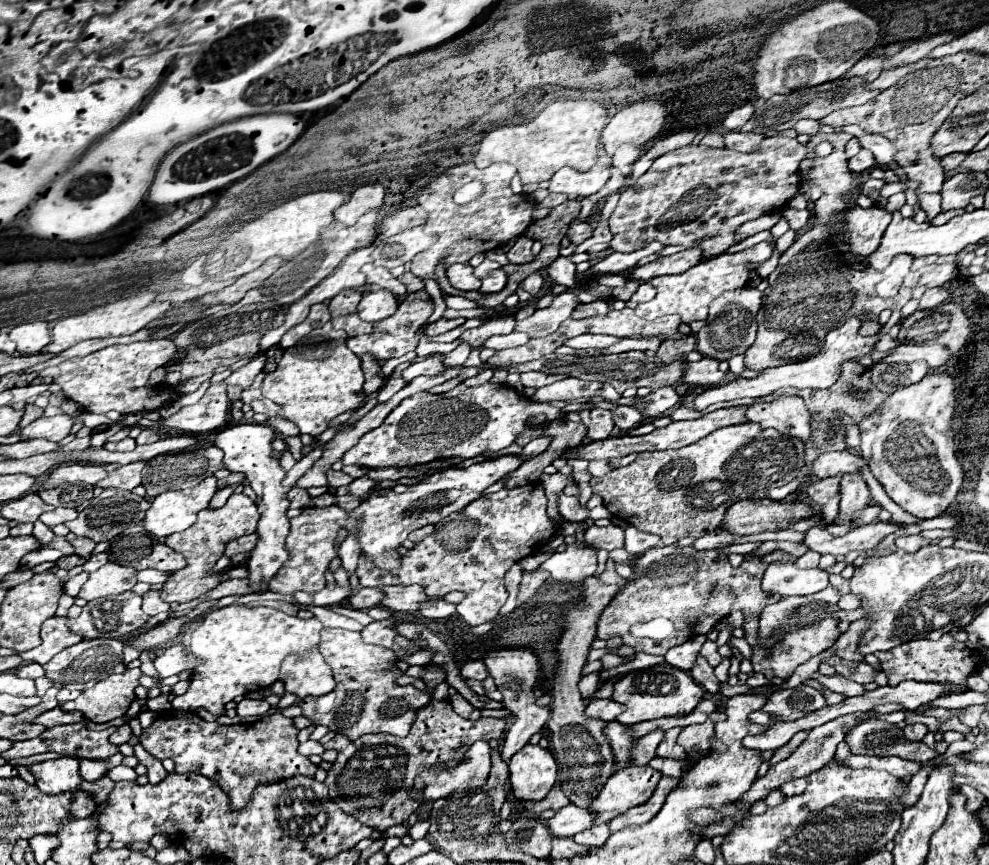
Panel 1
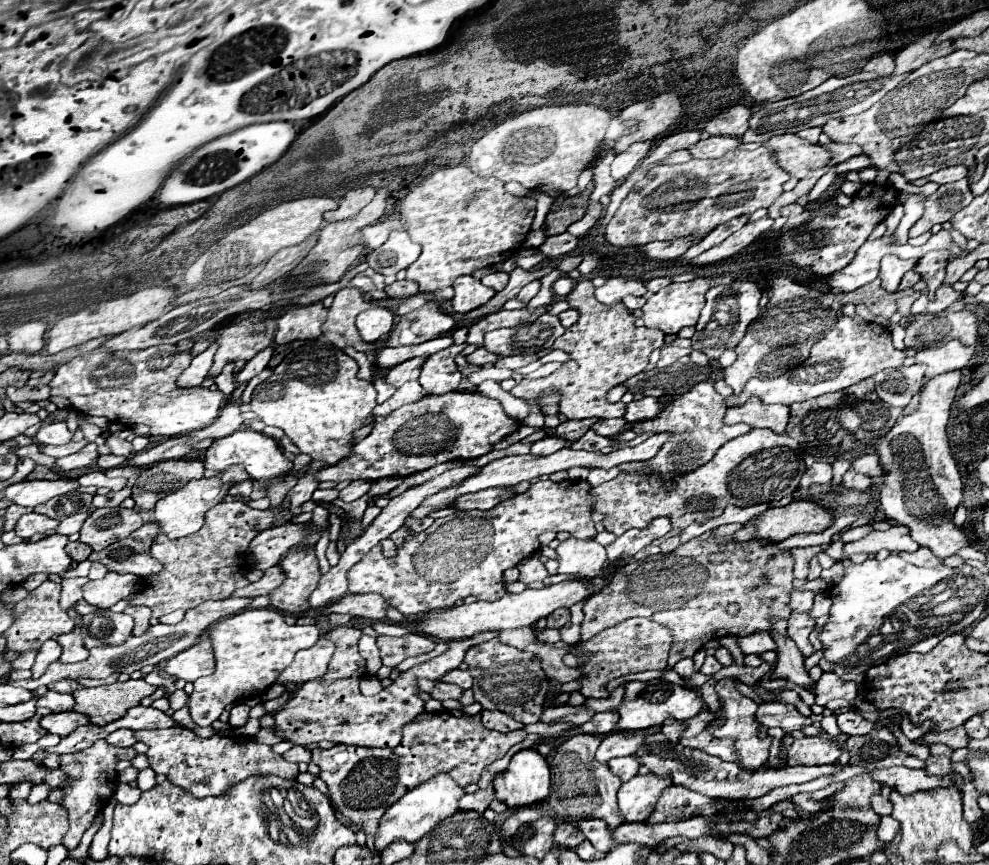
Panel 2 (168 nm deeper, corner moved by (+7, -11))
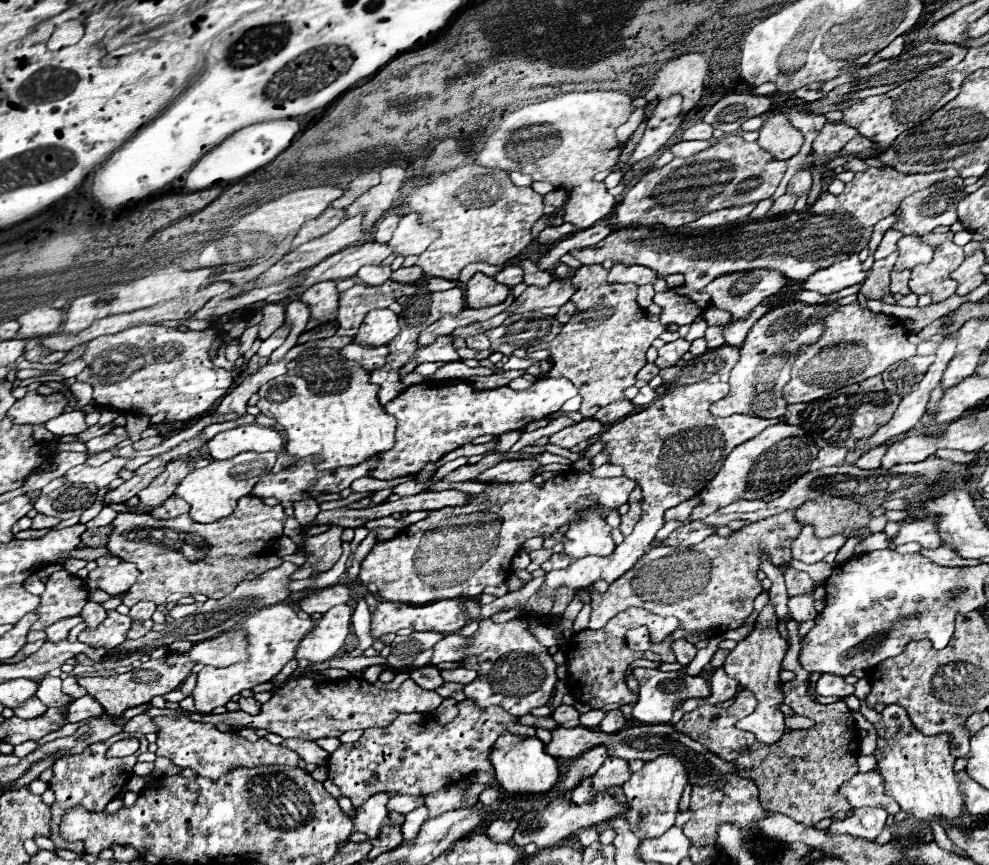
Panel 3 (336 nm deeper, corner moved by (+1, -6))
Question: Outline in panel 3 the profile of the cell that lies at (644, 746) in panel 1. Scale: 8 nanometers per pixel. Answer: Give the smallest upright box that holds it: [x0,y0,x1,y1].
[593,757,631,791]

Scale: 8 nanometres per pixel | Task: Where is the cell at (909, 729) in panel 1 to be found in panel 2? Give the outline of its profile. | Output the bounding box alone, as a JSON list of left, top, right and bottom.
[917,726,969,748]

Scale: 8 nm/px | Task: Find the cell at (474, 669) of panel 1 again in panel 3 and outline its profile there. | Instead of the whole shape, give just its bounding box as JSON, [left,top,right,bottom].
[441,667,477,685]

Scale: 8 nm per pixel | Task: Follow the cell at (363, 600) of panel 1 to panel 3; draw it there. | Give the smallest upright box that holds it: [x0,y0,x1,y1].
[295,605,351,663]

